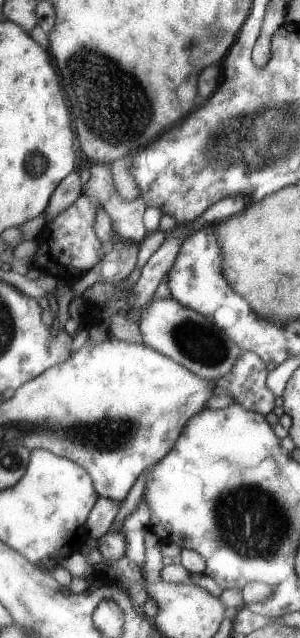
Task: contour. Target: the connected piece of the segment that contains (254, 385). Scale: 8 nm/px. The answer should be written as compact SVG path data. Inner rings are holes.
M244 351L237 357L233 368L221 378L215 380L215 390L213 390L212 396L215 394L229 396L233 399L233 402L242 404L251 412L266 416L269 412L273 412L277 397L272 389L268 387L267 378L267 363L256 352Z

